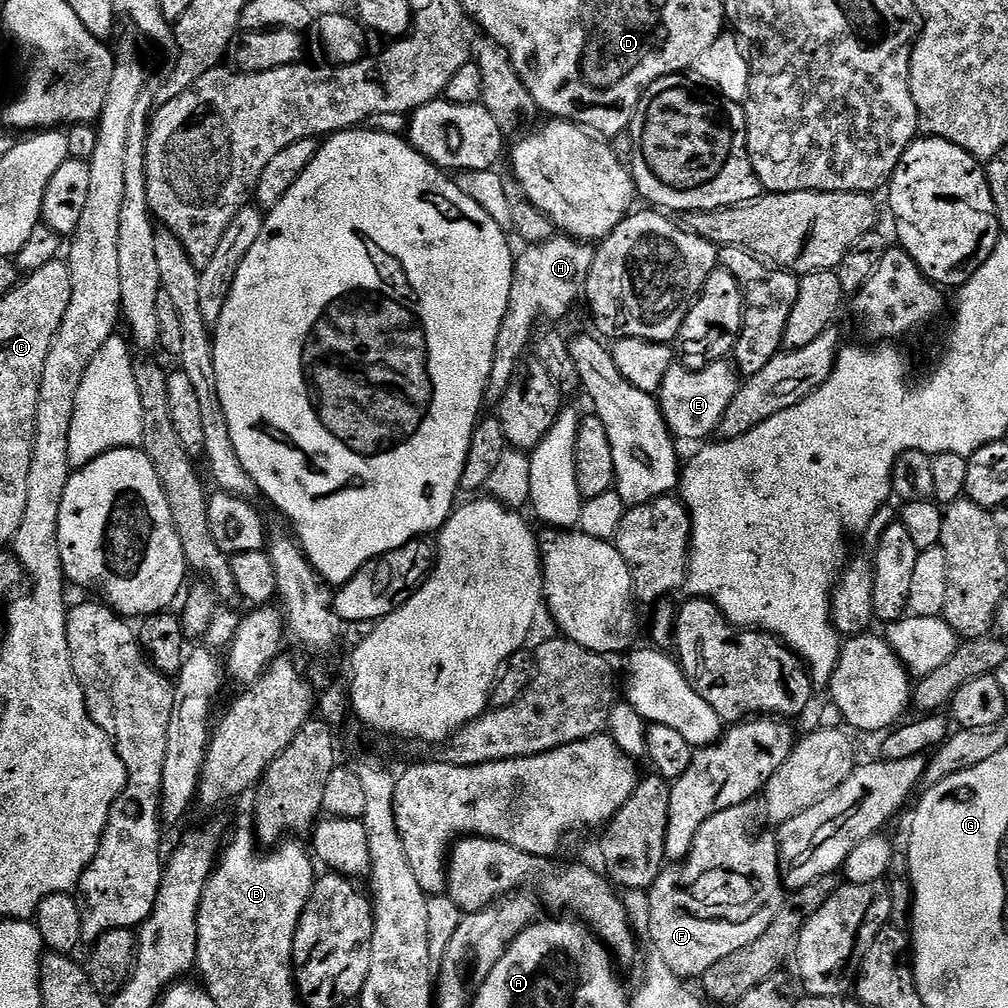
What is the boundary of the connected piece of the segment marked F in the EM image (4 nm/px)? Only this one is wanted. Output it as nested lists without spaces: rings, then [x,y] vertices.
[[[751,803],[739,804],[714,814],[702,822],[702,830],[694,838],[694,846],[685,860],[673,863],[661,871],[652,887],[647,889],[648,926],[647,935],[652,935],[655,955],[674,975],[681,978],[696,976],[703,978],[714,962],[750,946],[754,938],[766,934],[770,922],[786,903],[786,888],[781,881],[781,870],[777,837],[772,832],[756,829],[756,812]]]

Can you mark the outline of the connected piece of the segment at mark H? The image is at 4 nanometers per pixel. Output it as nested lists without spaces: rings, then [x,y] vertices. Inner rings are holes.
[[[555,234],[546,241],[529,243],[524,248],[525,252],[515,257],[510,302],[498,330],[498,342],[494,346],[494,366],[488,379],[486,396],[489,401],[499,402],[512,385],[512,379],[516,377],[522,364],[520,359],[533,343],[540,315],[548,320],[560,320],[575,306],[576,299],[581,299],[590,266],[596,257],[596,248],[588,244],[591,243],[568,234]]]

